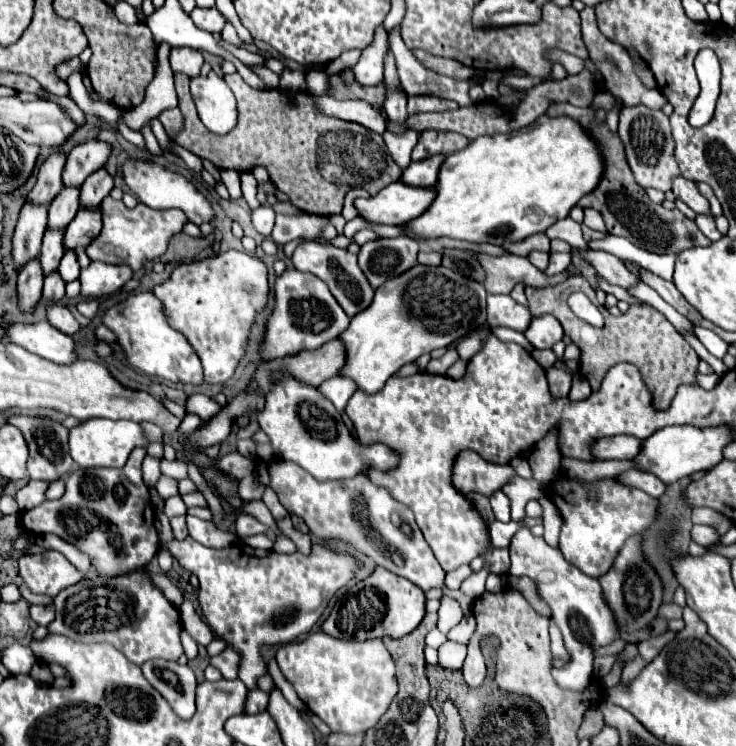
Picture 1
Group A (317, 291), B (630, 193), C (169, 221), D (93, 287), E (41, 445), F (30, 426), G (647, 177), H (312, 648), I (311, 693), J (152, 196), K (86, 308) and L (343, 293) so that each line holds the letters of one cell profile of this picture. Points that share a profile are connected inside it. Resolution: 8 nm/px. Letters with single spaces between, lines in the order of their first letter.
A
B
C
D
E F
G
H I
J
K
L

